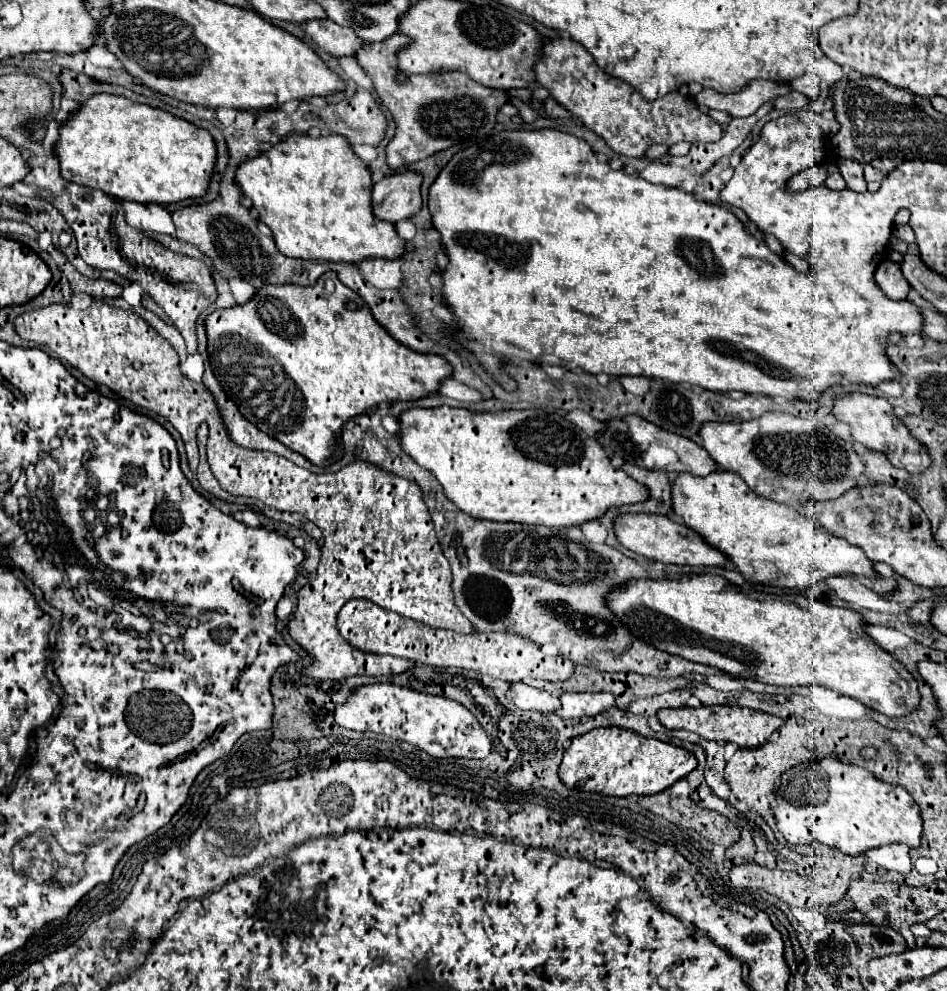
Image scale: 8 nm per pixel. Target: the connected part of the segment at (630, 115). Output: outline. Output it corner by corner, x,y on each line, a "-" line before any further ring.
553,39
553,41
547,41
543,47
541,47
541,59
537,59
535,63
535,81
545,87
551,97
563,105
573,117
581,119
581,123
595,131
599,137
605,139
605,143
619,155
627,155
627,157
645,157
645,151
651,147
651,145
675,145
679,141
687,141
687,143
713,143
717,139
721,139
723,135
723,129
719,123
715,123
707,113
701,113
697,109
697,103
693,97
685,97
681,95
679,91
671,91
667,93
665,97
657,99
657,101
645,101
631,85
607,75
603,69
597,67
597,63
593,61
593,57
587,53
587,49
573,41
573,39

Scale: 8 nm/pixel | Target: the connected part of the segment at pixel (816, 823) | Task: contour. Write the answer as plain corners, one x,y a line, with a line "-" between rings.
833,757
817,763
801,763
785,771
775,789
775,807
771,813
789,845
819,841
851,857
859,857
887,843
919,847
923,831
919,807
903,787
881,783
869,771
855,765
843,765

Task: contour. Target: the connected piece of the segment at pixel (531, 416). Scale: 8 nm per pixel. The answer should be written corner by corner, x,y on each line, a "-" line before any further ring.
453,407
407,409
399,415
399,447
421,467
433,473
443,493
461,511
477,519
513,521
547,527
573,527
597,519
609,507
639,503
647,489
623,469
611,465
603,447
571,425
561,413
547,411
467,411

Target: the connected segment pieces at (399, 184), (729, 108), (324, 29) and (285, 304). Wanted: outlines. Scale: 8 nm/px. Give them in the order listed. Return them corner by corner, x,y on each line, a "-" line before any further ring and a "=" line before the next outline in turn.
399,171
373,183
373,215
381,221
397,223
421,209
421,175
=
753,81
749,87
735,91
733,95
723,95
719,91
703,89
695,99
699,105
707,105
709,109
719,109
729,113
731,117
749,117
753,115
763,103
773,101
777,95
787,93
789,87
783,83
773,81
=
311,19
301,23
301,29
315,45
325,49
331,55
355,55
355,51
363,45
363,41
349,29
341,27
329,19
=
331,271
331,281
335,283
333,293
325,293
323,277
309,287
265,285
247,303
217,309
205,317
209,365
227,397
263,433
319,467
325,467
337,449
341,425
347,419
365,413
381,401
411,401
431,395
451,375
451,365
445,357
415,353
391,339
373,319
365,301
345,287
335,271

